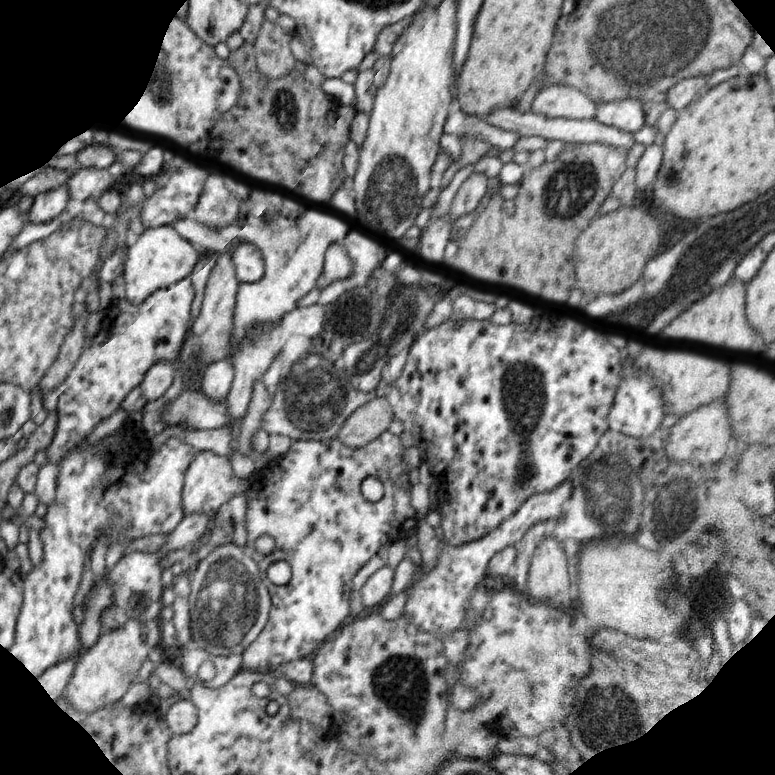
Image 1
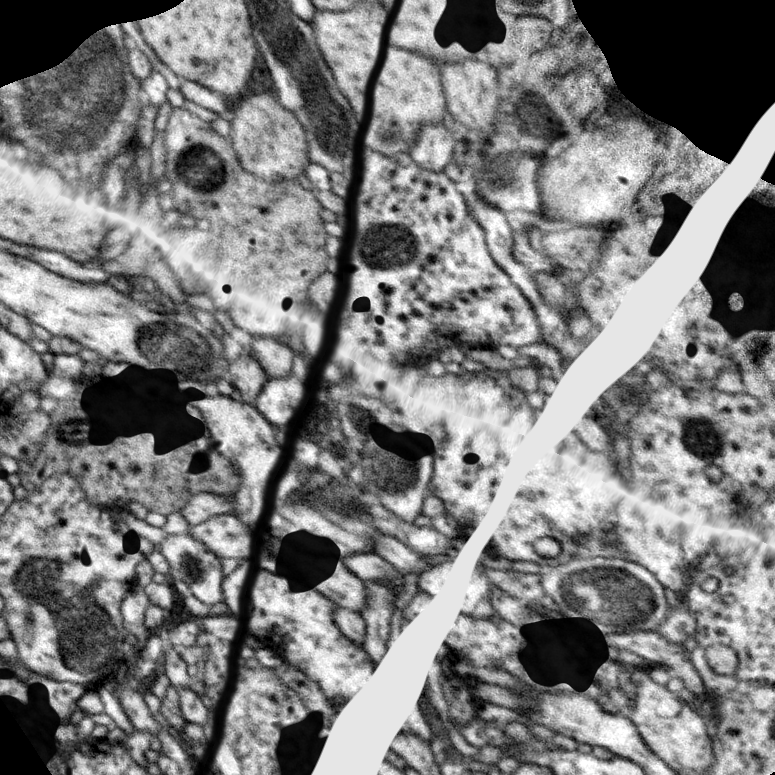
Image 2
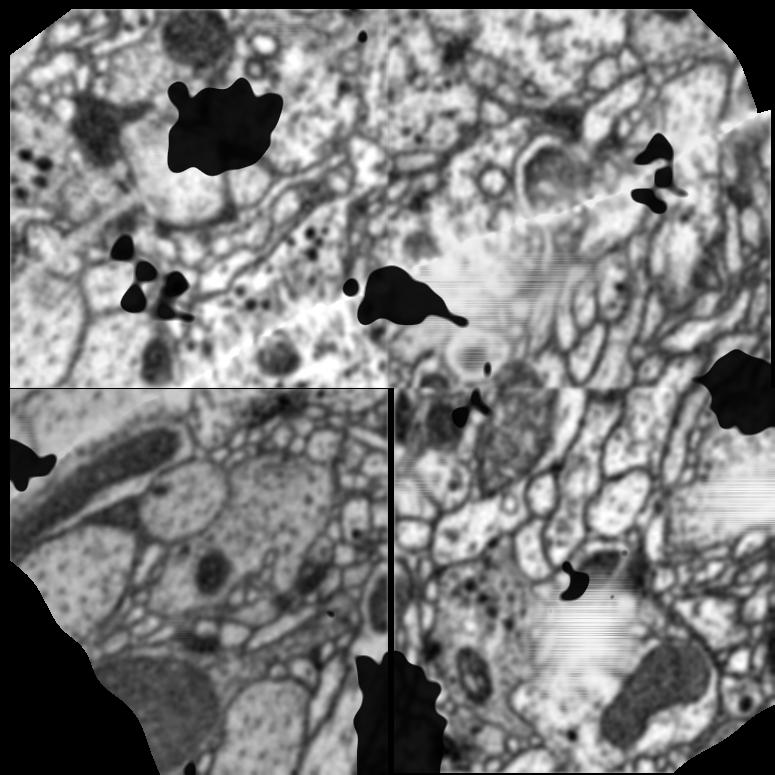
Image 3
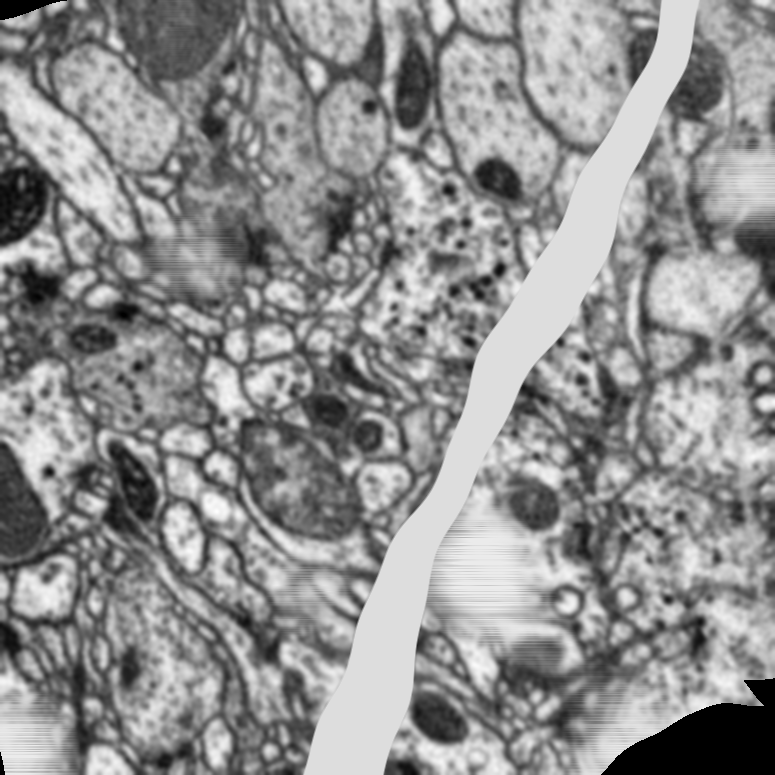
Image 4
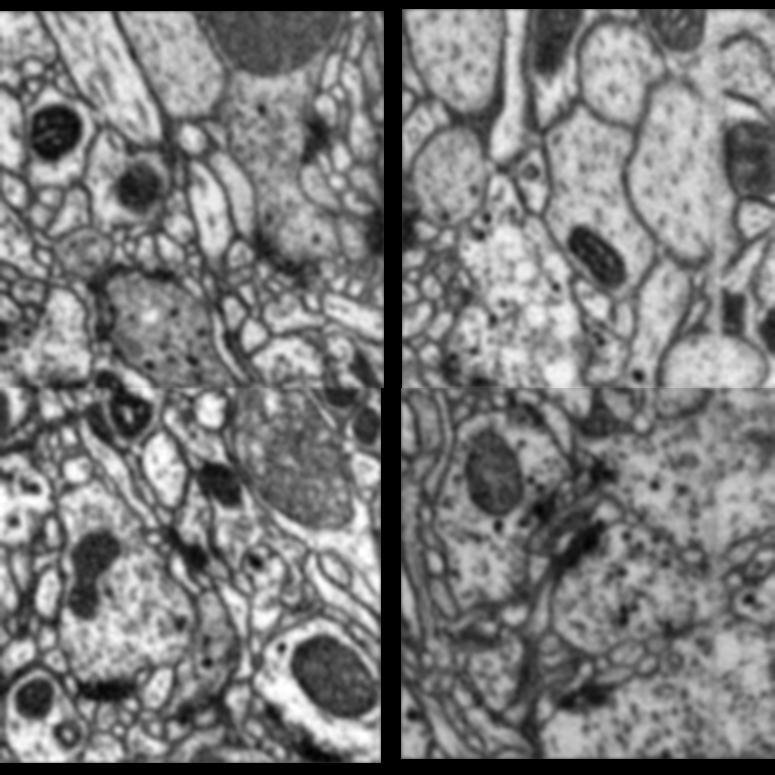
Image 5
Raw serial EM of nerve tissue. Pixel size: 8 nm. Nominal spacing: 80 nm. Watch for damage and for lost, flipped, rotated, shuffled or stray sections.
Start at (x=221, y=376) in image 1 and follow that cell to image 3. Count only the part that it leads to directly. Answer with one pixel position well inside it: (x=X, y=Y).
(x=582, y=358)

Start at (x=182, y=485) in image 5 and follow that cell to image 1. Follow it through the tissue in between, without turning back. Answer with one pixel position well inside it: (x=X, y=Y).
(x=159, y=257)

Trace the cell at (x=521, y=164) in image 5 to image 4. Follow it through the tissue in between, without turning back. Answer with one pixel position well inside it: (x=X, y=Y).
(x=438, y=150)

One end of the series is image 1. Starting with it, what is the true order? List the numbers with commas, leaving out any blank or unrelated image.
1, 2, 3, 4, 5

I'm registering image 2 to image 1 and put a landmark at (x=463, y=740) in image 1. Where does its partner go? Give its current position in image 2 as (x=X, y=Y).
(x=768, y=381)

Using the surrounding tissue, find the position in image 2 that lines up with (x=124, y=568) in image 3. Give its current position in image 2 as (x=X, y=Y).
(x=218, y=82)

